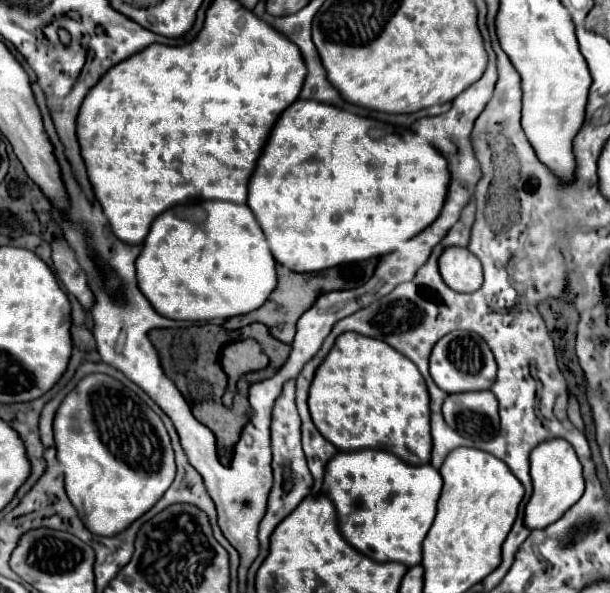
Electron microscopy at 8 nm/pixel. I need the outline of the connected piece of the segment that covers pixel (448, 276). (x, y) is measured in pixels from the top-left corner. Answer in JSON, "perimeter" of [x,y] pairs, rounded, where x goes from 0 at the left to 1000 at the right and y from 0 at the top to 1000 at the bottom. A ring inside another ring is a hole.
{"perimeter":[[[739,415],[723,428],[720,459],[726,476],[746,492],[779,492],[792,479],[785,435],[756,415]]]}

